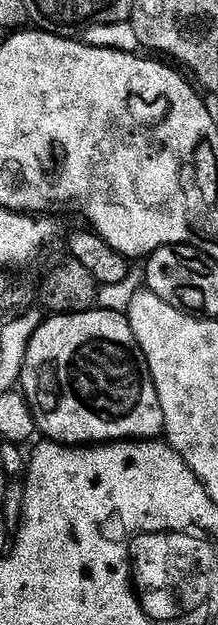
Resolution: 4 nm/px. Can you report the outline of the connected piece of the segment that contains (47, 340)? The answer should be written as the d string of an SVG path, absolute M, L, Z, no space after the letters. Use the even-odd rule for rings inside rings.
M97 307L91 309L89 313L66 313L63 315L52 315L44 319L37 330L34 331L33 338L30 339L29 349L26 351L24 359L24 369L21 371L18 382L19 388L24 388L23 396L27 404L31 406L31 412L36 420L37 430L52 442L60 442L70 446L95 446L97 443L111 443L113 441L131 441L133 439L156 439L164 432L164 412L158 399L158 391L154 387L152 377L144 364L144 352L140 350L140 344L136 341L134 331L130 327L127 316L123 312L115 313L112 309ZM64 401L70 401L70 409L76 411L76 419L54 419L58 411L62 411Z

